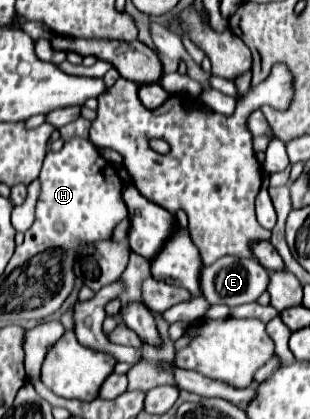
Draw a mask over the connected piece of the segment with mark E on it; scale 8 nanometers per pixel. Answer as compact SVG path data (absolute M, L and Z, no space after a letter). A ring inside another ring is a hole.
M224 256L216 260L212 266L202 268L202 296L210 304L228 304L228 306L240 306L248 302L256 302L262 292L266 292L270 282L270 272L258 264L258 260L248 258L236 258L236 256Z

